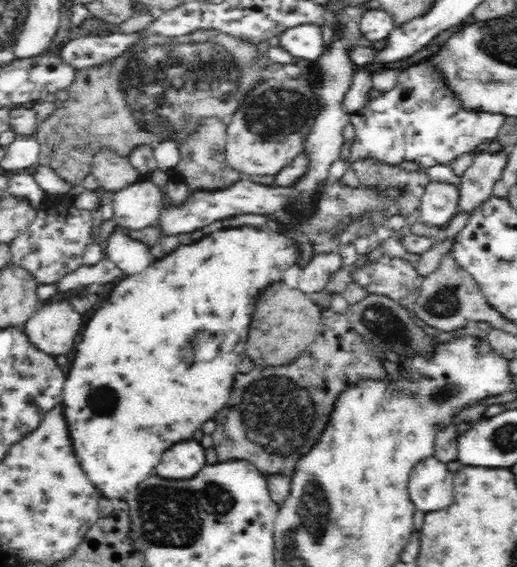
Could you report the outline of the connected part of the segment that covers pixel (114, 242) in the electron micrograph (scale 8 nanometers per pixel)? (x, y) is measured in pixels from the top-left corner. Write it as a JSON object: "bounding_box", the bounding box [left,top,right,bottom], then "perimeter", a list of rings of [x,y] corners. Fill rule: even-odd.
{"bounding_box":[106,228,153,275],"perimeter":[[[120,228],[111,233],[106,253],[127,275],[141,273],[153,263],[149,246],[141,240],[133,239]]]}

